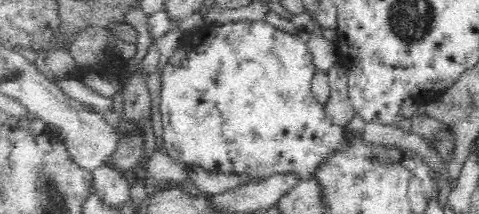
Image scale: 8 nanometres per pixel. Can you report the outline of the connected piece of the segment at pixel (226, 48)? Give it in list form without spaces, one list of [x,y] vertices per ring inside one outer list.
[[[237,20],[220,26],[205,24],[202,28],[188,35],[174,50],[169,57],[161,74],[161,97],[160,97],[160,119],[162,119],[162,137],[164,138],[164,149],[168,156],[180,161],[184,167],[194,166],[204,169],[209,173],[222,174],[247,174],[254,179],[262,179],[275,174],[296,174],[298,178],[312,177],[317,167],[329,157],[345,137],[345,128],[334,124],[326,115],[324,105],[318,101],[311,92],[310,81],[314,77],[316,67],[312,55],[308,52],[305,35],[293,34],[276,29],[266,20]]]

